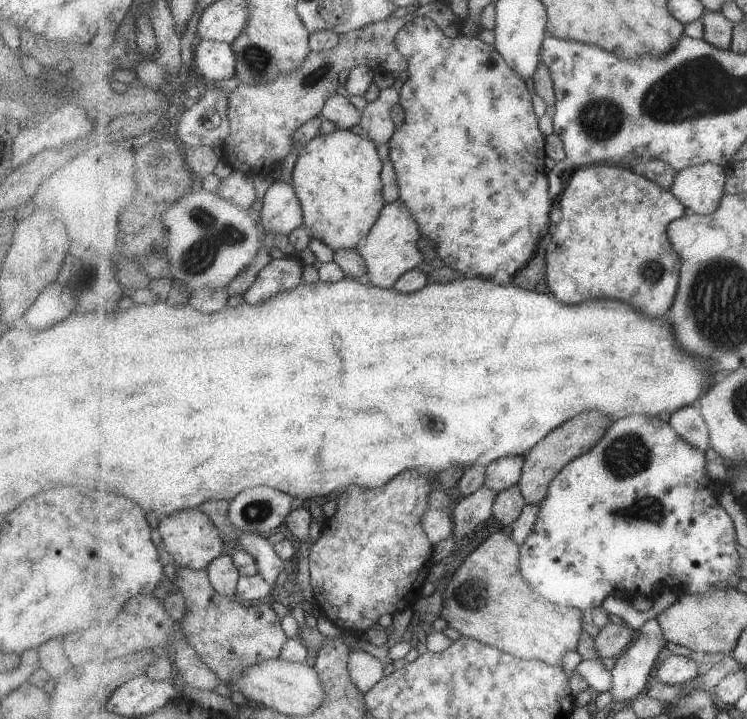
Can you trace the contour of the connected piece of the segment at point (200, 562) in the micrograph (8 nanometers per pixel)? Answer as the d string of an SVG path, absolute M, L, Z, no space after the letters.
M177 510L171 516L165 516L159 527L167 552L173 558L173 563L178 566L193 568L193 570L207 569L217 557L223 554L221 547L225 548L223 534L211 523L211 518L199 510Z

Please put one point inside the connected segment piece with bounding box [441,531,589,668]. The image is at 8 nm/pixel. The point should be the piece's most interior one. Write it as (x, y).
(488, 598)

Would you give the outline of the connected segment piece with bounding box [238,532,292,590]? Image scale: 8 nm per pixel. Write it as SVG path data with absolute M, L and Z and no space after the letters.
M241 532L238 542L257 560L260 575L273 586L274 590L277 590L275 582L279 574L283 571L292 572L289 563L275 552L274 545L259 532Z

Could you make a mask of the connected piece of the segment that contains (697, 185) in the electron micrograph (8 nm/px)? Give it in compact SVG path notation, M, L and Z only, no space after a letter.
M712 162L680 170L670 188L689 212L713 214L726 194L727 169Z

